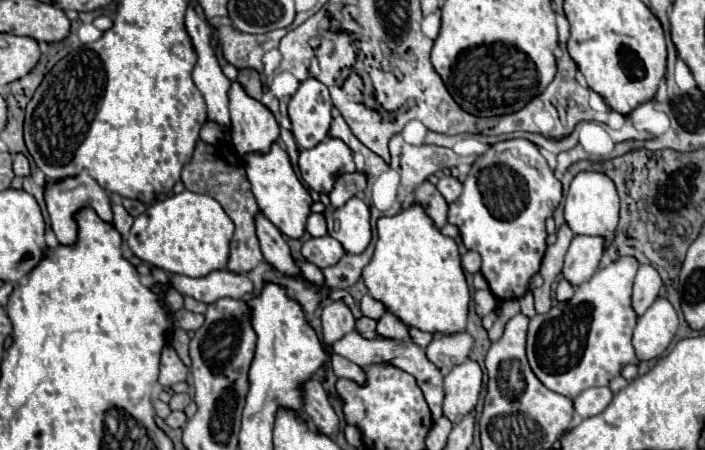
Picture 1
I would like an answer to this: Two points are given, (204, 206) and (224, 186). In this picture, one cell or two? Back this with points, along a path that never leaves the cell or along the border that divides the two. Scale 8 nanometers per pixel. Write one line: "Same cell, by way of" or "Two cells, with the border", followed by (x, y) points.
Two cells, with the border (182, 188), (213, 197), (215, 201), (221, 204), (225, 213), (229, 215), (231, 221), (235, 224), (227, 268)

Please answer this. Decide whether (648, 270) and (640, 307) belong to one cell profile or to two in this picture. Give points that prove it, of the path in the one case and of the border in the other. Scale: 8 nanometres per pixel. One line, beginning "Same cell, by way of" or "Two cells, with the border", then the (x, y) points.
Same cell, by way of (644, 304)

